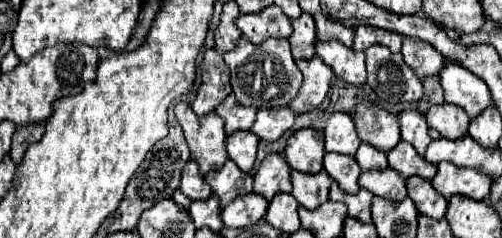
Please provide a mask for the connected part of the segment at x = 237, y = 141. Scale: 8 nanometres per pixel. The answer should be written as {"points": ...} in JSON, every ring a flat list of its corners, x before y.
{"points":[[235,131,227,137,227,153,241,171,251,171,257,153,257,135,251,131]]}

